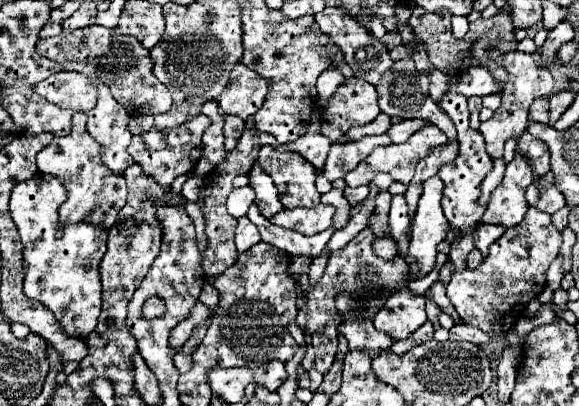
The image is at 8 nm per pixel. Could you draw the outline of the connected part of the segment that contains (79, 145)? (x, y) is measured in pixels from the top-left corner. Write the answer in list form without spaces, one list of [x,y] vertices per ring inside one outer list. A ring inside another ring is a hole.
[[[73,130],[69,136],[55,138],[51,146],[39,152],[37,168],[43,174],[55,176],[67,190],[67,200],[59,206],[59,224],[89,222],[101,230],[109,230],[115,224],[115,218],[127,200],[125,178],[123,174],[113,174],[103,164],[101,146],[85,130]]]

